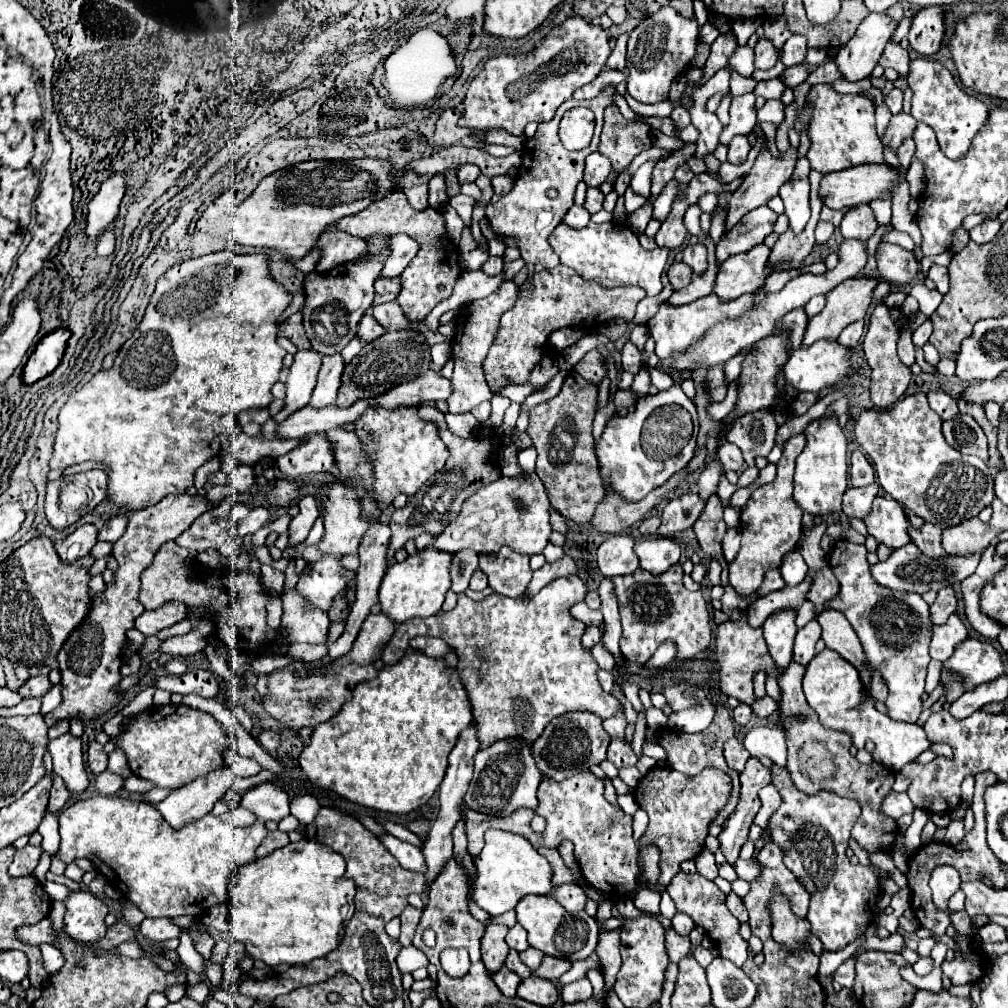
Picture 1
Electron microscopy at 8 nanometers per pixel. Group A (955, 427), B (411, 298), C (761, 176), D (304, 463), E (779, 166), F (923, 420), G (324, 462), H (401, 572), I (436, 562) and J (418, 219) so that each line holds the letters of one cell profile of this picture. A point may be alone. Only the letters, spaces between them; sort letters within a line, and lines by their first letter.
A
B J
C E
D G
F
H I

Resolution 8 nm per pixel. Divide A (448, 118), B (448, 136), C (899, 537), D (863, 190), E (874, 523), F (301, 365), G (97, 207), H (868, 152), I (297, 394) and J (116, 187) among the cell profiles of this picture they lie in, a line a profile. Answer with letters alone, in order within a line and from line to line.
A B
C E
D
F I
G J
H

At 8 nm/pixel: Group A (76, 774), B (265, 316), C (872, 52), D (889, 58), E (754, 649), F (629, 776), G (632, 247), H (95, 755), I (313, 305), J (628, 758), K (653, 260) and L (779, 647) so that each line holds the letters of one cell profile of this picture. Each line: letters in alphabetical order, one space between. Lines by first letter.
A
B
C
D
E
F
G K
H
I
J
L

